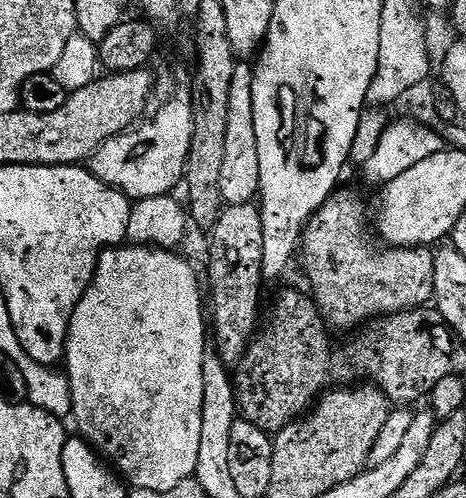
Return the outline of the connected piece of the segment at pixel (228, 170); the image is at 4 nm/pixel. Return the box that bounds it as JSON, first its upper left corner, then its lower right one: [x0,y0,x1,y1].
[221,65,259,206]

